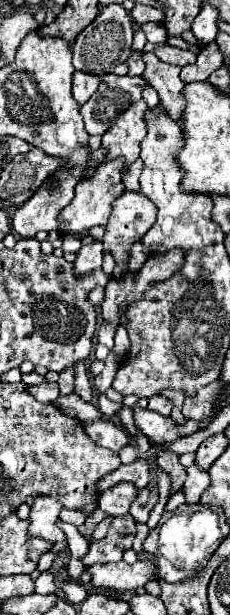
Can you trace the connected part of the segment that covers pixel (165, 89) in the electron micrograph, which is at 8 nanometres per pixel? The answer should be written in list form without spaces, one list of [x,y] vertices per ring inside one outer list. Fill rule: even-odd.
[[[141,53],[145,61],[145,71],[143,77],[149,81],[149,85],[159,93],[161,103],[169,111],[169,115],[179,123],[179,117],[185,109],[185,101],[181,99],[181,77],[179,77],[179,67],[163,63],[157,55],[153,53]]]

